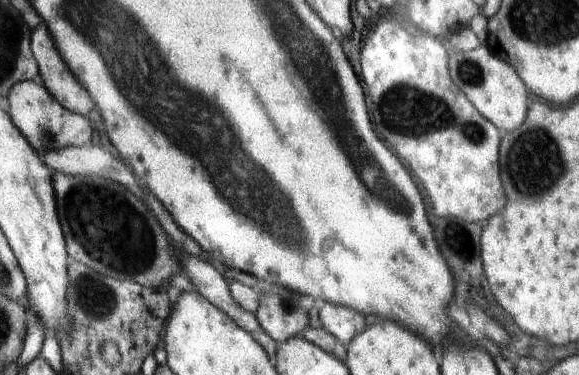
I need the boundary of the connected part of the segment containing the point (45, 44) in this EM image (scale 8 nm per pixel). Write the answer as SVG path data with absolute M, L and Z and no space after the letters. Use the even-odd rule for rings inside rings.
M39 22L33 30L32 50L40 66L43 83L52 96L64 108L81 116L89 116L93 109L93 100L64 60L64 56L59 56L49 28L43 22Z

